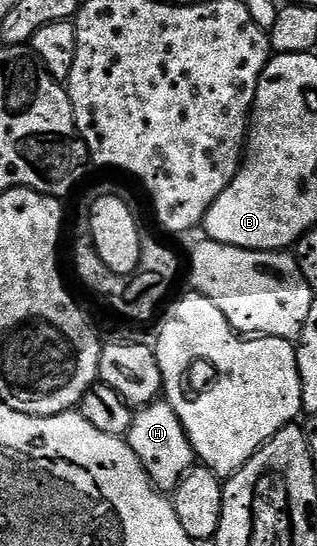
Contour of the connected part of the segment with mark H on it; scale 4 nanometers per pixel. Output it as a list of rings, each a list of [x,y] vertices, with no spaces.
[[[160,398],[138,409],[132,415],[131,428],[125,439],[133,454],[137,454],[147,477],[164,494],[174,493],[175,487],[182,482],[188,470],[196,467],[197,457],[186,430],[181,426],[181,418],[177,418],[177,410],[173,410],[166,399]]]

